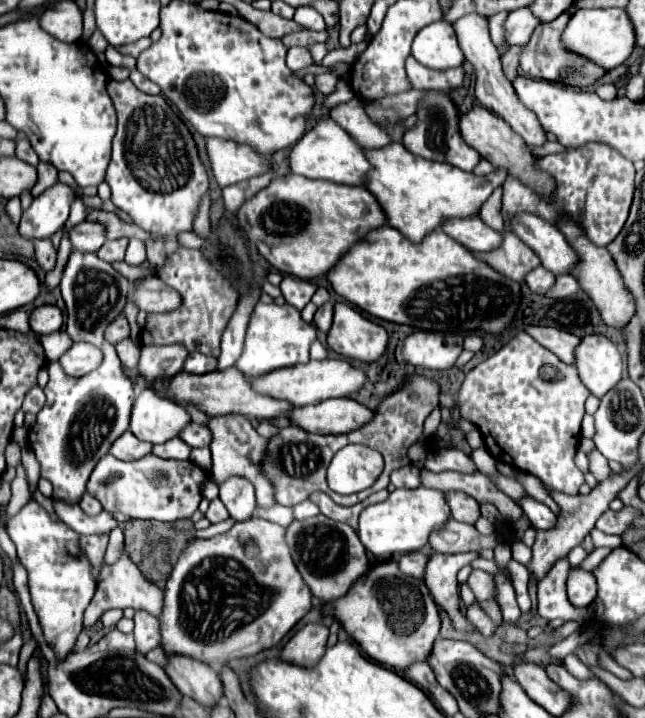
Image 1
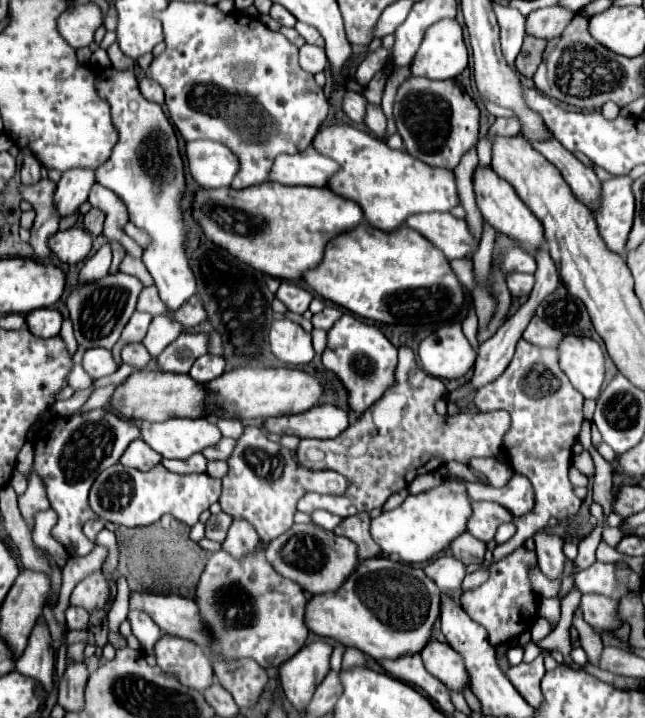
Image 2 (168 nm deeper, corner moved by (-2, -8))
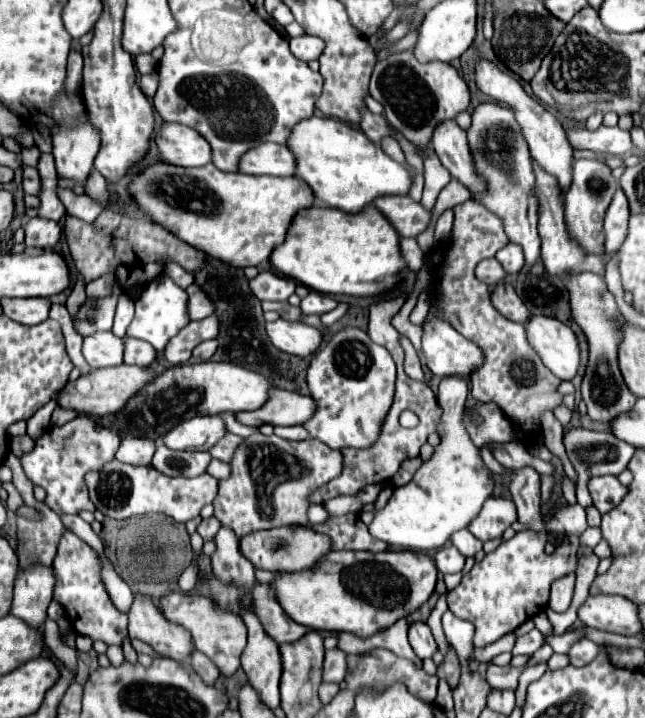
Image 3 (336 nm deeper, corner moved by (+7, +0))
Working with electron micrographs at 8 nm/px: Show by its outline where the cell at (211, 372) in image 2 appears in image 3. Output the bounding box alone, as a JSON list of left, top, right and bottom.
[193,340,217,362]

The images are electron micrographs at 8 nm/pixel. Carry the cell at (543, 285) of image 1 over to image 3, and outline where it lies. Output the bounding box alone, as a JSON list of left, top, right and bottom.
[477,258,507,288]

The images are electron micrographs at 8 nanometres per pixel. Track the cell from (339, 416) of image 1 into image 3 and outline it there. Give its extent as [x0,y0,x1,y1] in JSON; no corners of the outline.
[235,388,317,428]

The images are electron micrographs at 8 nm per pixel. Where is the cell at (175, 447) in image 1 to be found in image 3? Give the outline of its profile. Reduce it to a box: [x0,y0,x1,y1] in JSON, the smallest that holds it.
[153,446,209,476]

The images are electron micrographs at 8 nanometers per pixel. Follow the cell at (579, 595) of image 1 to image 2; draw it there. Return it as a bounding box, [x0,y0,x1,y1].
[580,594,624,632]

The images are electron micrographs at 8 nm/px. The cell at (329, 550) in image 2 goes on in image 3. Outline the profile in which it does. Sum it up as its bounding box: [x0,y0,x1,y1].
[241,526,331,572]

